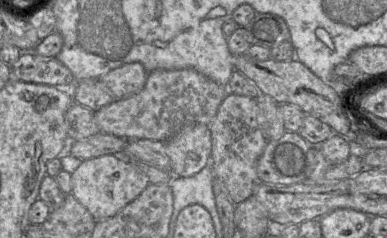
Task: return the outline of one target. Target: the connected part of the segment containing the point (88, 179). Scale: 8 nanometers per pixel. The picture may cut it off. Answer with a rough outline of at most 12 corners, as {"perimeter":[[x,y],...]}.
{"perimeter":[[123,154],[82,161],[72,195],[97,221],[149,185]]}

